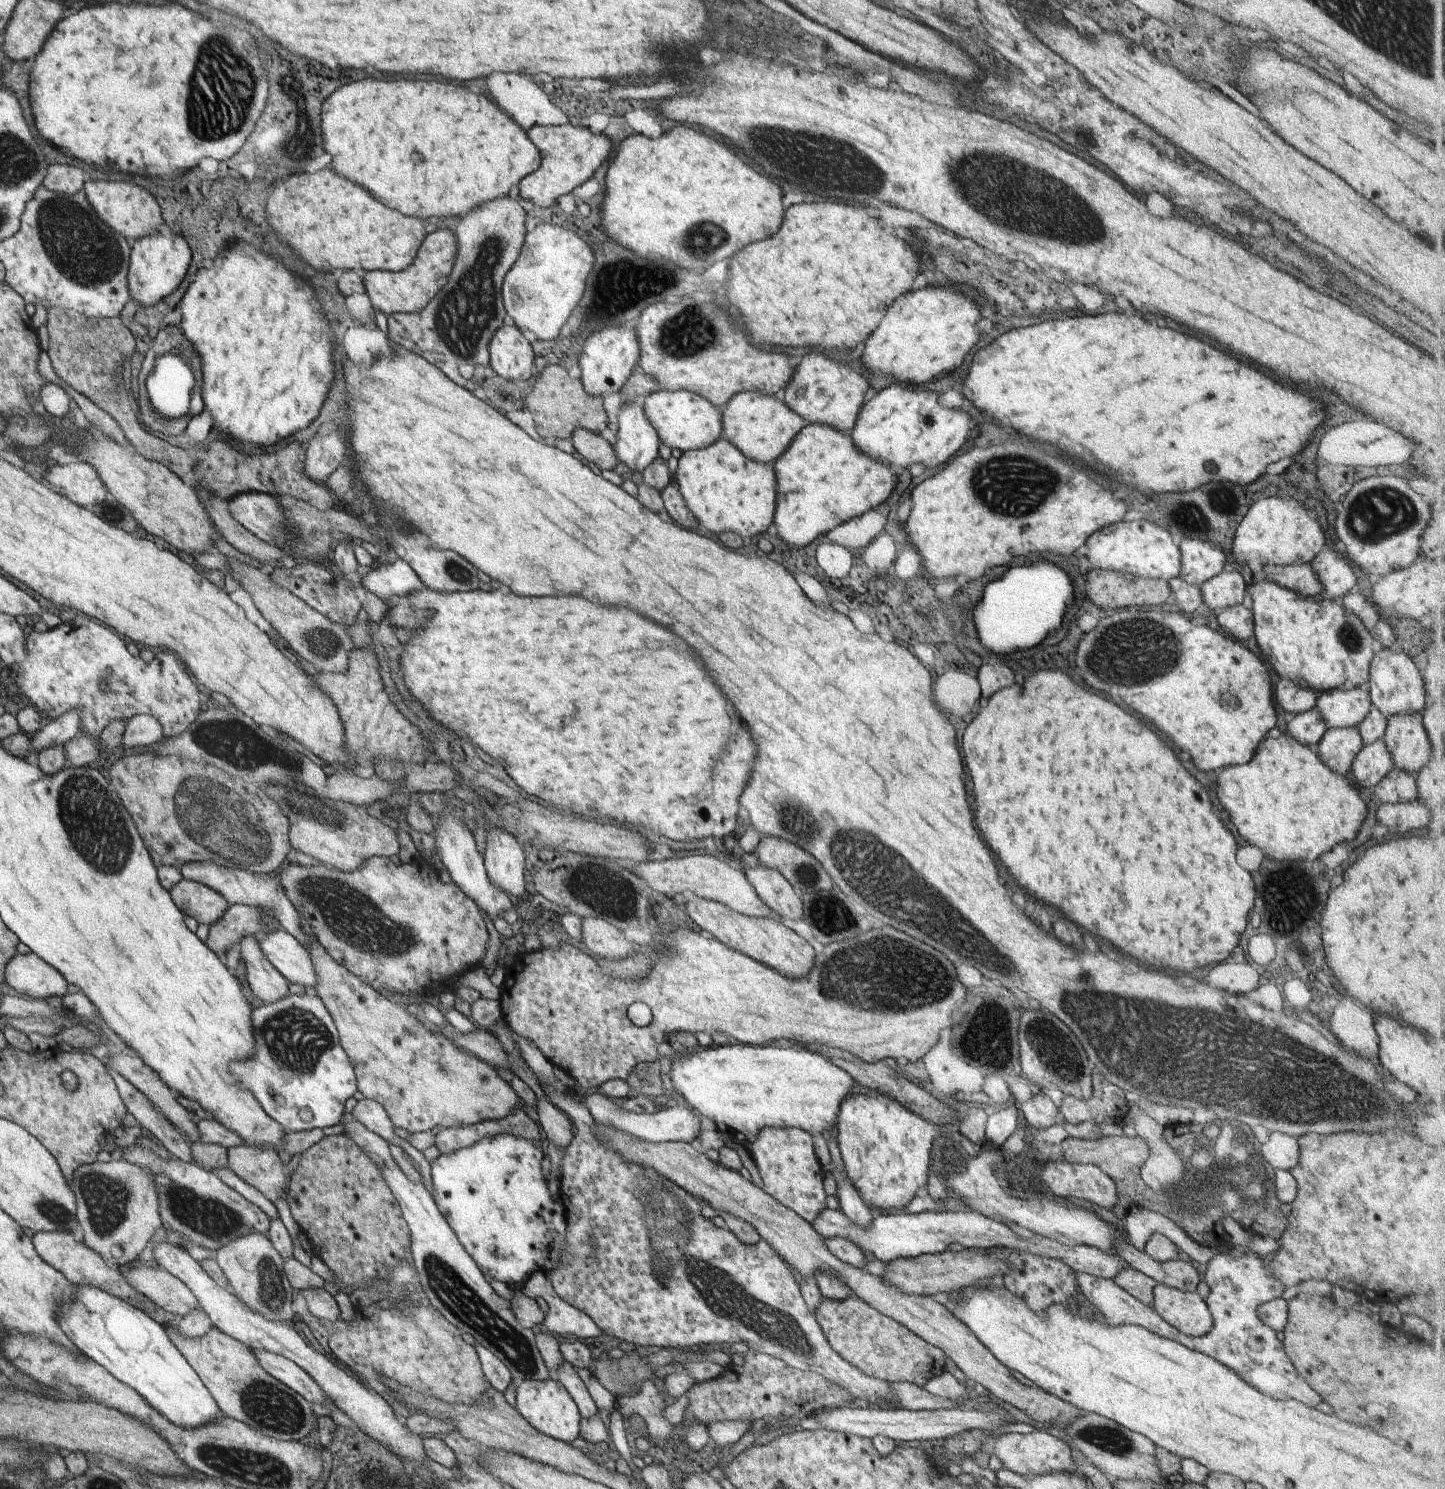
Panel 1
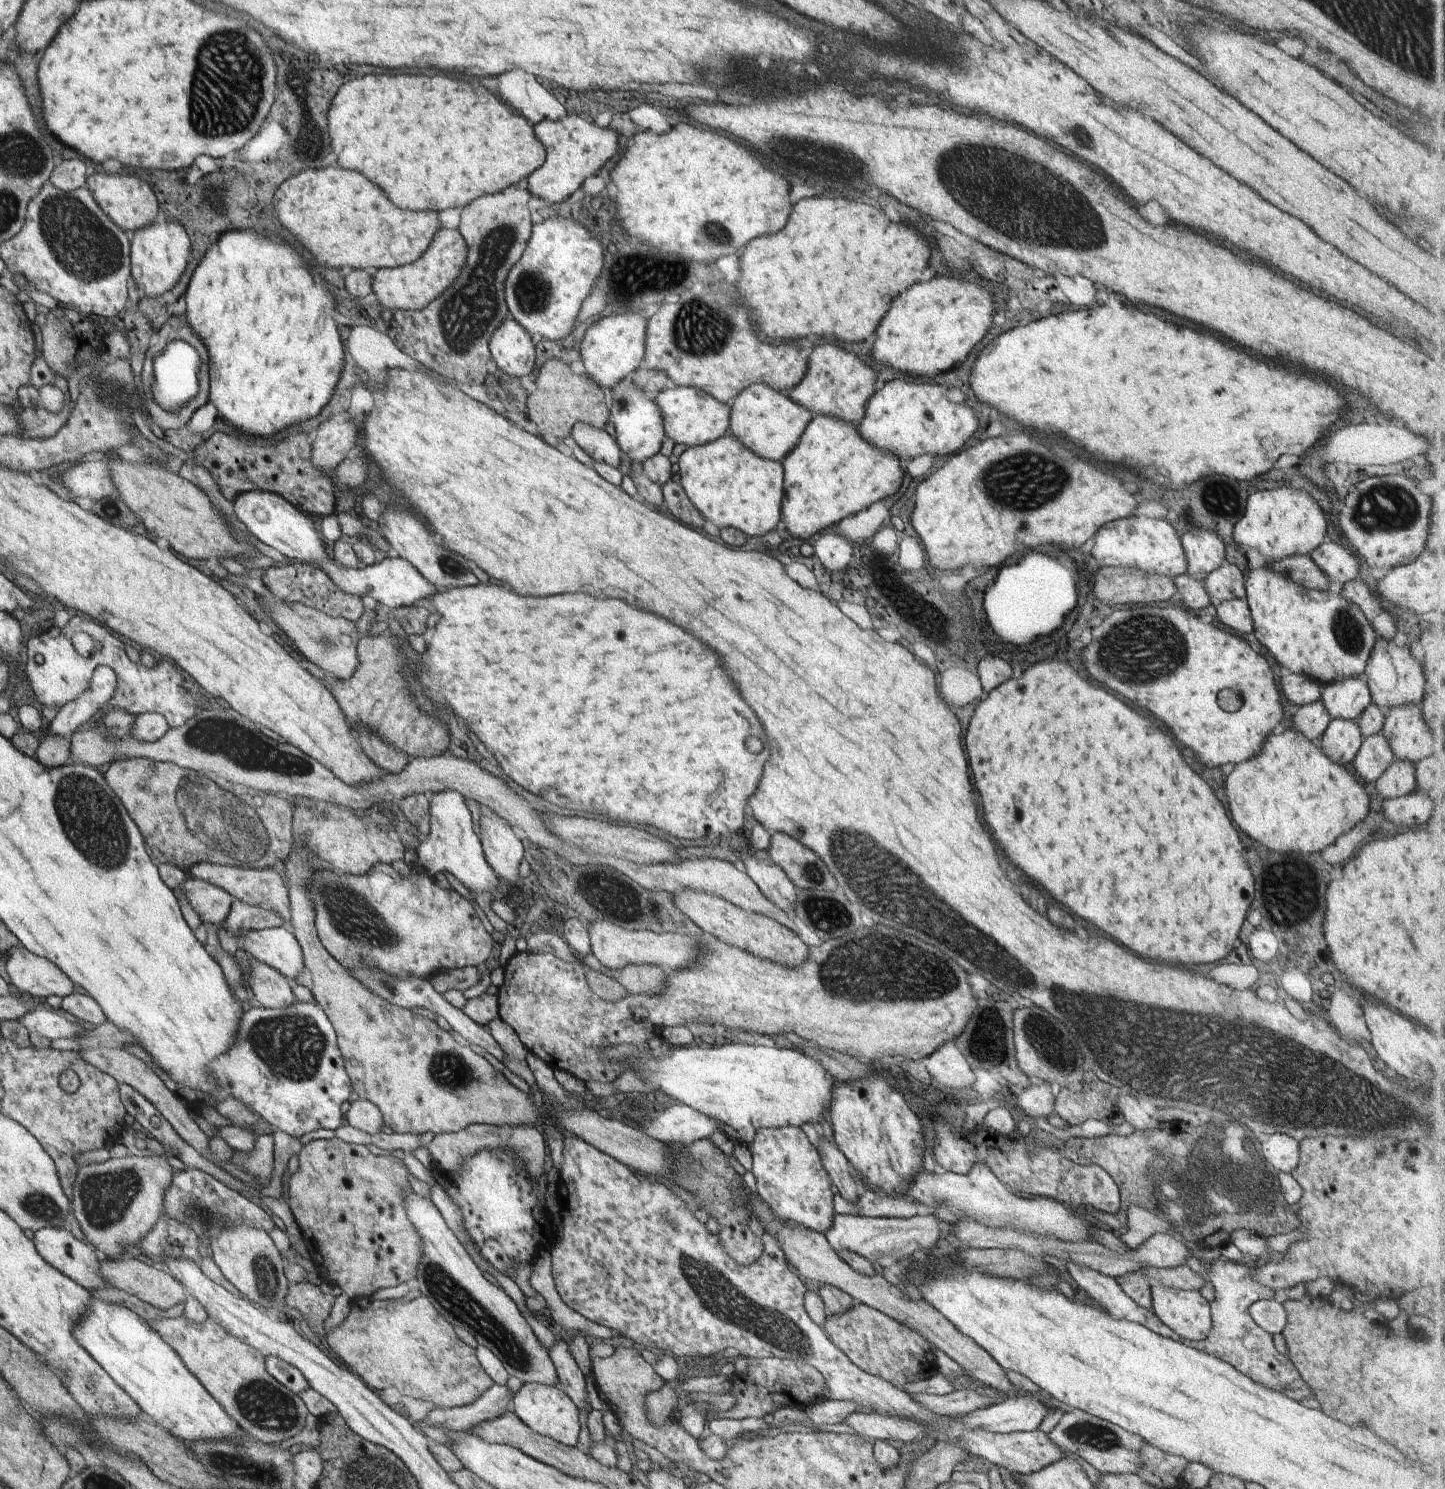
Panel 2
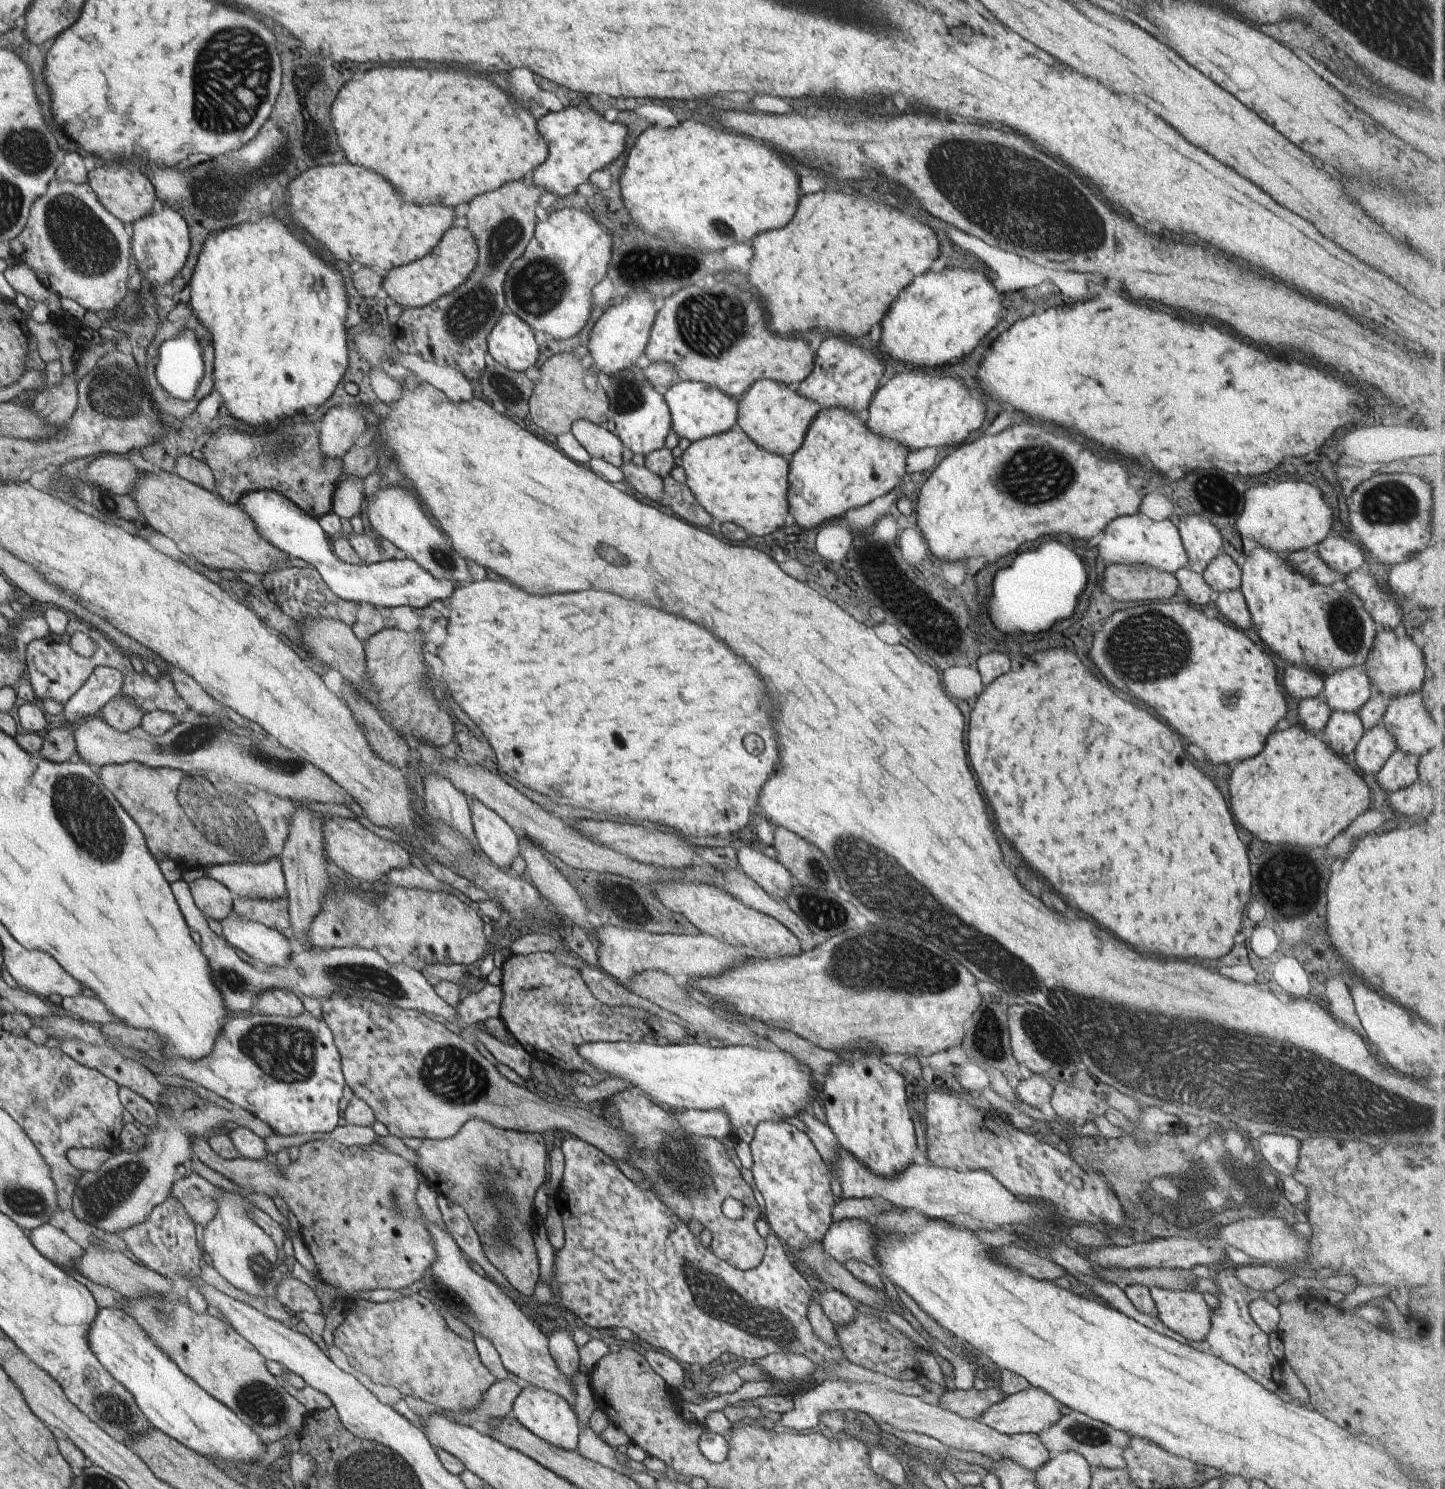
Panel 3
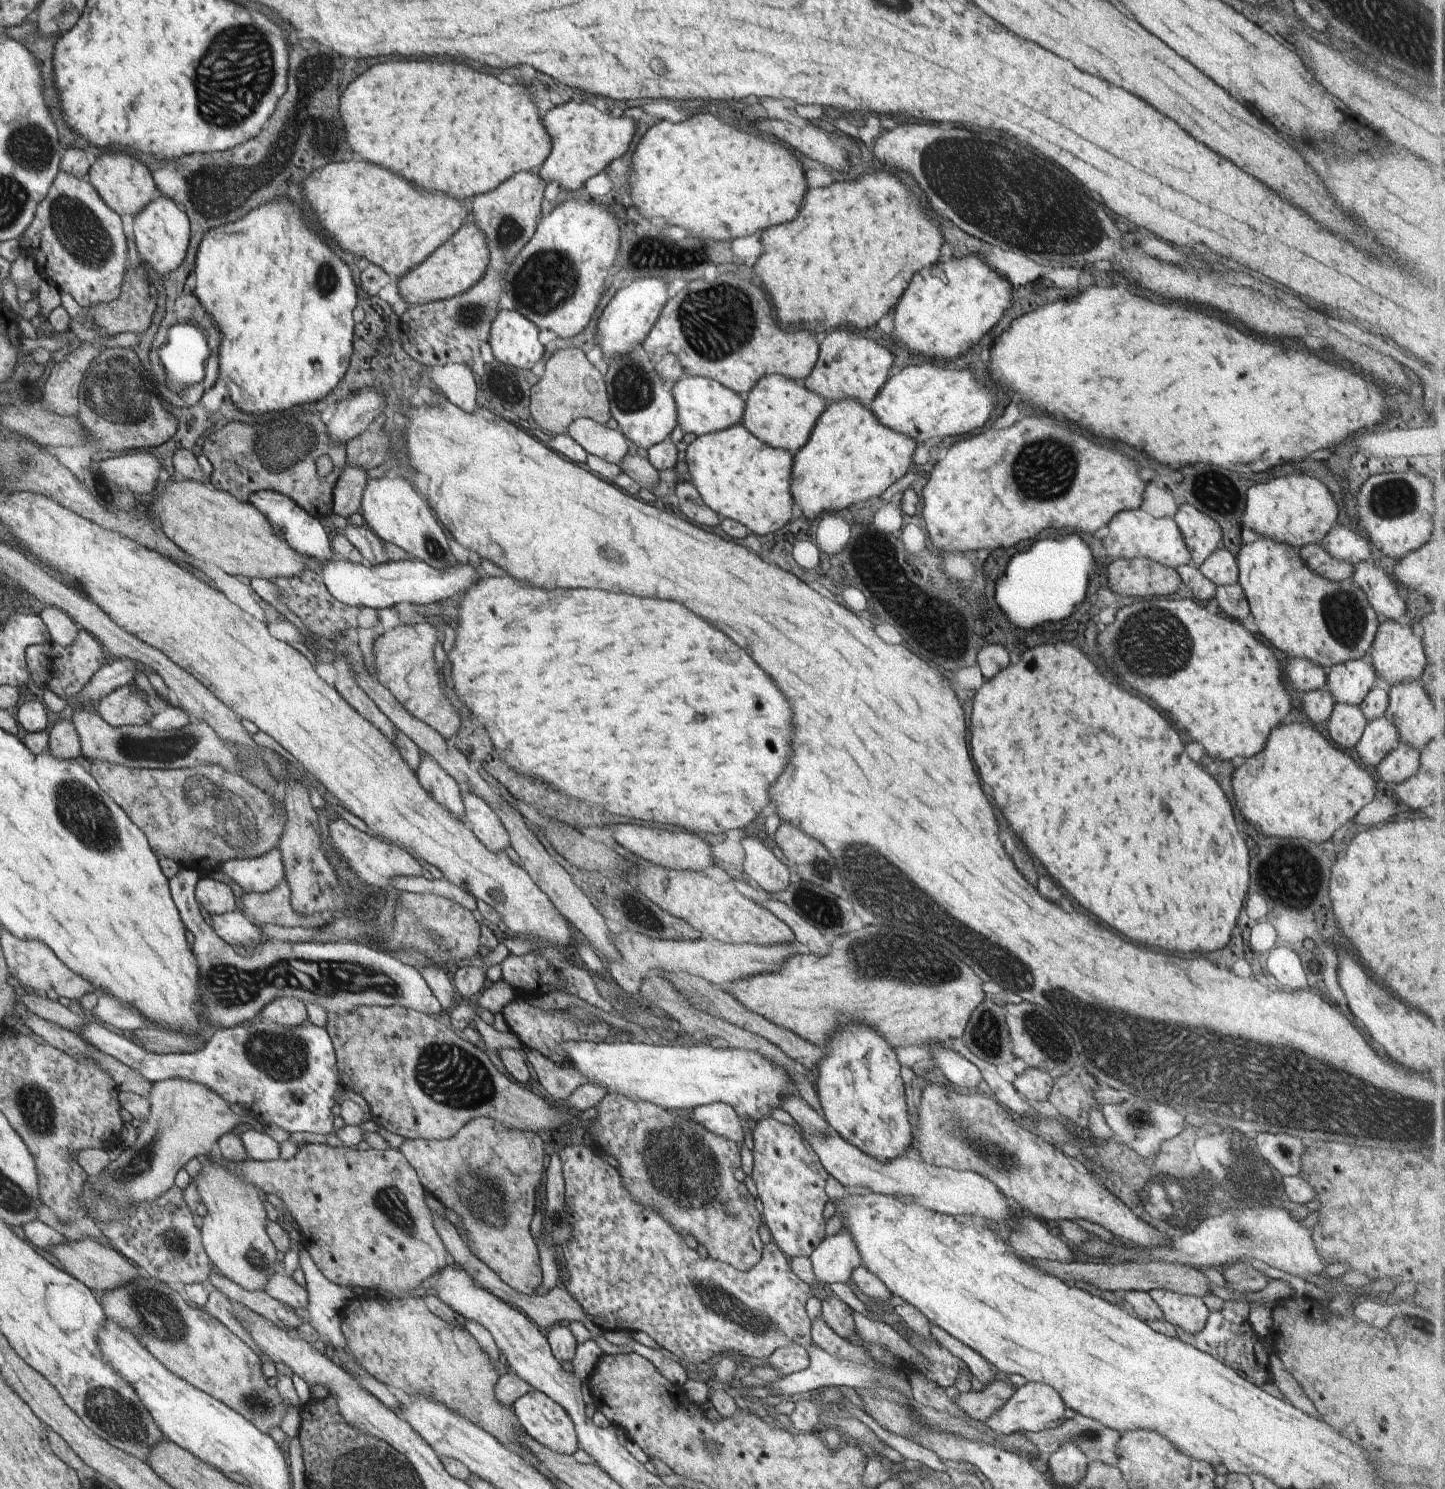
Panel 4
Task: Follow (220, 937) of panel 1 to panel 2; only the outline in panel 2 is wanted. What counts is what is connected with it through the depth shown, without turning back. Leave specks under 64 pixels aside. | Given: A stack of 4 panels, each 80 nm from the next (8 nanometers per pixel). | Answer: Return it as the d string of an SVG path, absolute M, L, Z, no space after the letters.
M237 899L232 902L231 912L224 924L217 926L232 935L238 934L241 929L285 927L285 919L276 910L263 909L260 906L251 906L241 903Z

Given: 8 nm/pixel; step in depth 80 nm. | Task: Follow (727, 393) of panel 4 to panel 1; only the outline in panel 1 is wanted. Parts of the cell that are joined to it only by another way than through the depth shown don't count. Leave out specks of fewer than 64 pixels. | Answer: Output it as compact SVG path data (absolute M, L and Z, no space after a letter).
M652 388L650 396L644 402L644 412L650 424L660 434L660 442L668 448L678 448L682 452L706 448L722 438L724 434L722 411L722 407L714 406L706 398L688 390L659 391Z

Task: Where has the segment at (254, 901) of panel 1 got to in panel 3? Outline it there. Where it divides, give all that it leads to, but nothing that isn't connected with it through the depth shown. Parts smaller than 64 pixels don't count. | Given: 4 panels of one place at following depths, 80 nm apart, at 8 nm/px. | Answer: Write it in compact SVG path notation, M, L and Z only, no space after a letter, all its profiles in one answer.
M279 858L260 863L238 863L210 866L201 872L222 882L234 897L276 900L287 898L286 876Z

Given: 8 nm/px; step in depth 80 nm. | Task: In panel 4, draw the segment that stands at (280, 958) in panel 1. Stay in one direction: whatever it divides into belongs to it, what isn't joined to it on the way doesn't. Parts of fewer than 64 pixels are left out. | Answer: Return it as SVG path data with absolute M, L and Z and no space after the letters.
M239 910L225 914L210 914L212 928L226 943L242 944L246 948L256 948L267 938L251 920L246 918Z

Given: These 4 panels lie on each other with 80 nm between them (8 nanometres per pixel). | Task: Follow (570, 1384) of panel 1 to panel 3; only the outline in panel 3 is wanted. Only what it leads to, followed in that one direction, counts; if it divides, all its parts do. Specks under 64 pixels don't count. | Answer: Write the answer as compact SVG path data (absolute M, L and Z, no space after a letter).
M564 1328L554 1332L550 1339L552 1358L555 1359L563 1374L570 1378L572 1386L575 1386L574 1376L579 1369L579 1348L576 1347L572 1336Z

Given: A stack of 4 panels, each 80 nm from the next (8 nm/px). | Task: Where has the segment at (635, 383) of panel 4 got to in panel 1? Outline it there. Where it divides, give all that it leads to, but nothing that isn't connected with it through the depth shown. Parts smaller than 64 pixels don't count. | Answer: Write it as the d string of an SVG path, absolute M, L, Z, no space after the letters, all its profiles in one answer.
M635 402L618 407L618 432L613 448L620 462L630 470L643 472L659 457L660 434L650 424L644 406Z

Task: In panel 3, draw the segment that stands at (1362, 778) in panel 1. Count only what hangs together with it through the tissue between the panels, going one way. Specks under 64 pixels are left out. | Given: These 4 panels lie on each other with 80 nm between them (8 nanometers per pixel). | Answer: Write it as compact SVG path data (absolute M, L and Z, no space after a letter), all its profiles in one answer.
M1380 722L1362 736L1362 740L1356 746L1354 760L1359 771L1375 777L1396 750L1396 742L1392 734L1389 734Z

